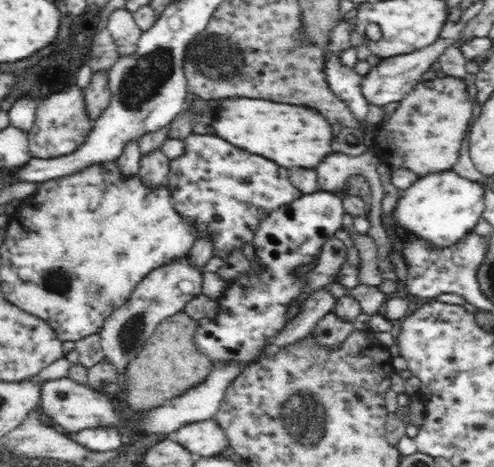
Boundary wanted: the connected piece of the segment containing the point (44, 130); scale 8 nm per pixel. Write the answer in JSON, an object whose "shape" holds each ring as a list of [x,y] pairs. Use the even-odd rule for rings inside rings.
{"shape":[[[70,84],[62,92],[54,92],[39,101],[36,120],[27,132],[30,141],[30,156],[52,158],[76,152],[92,128],[93,121],[88,118],[82,89]]]}

